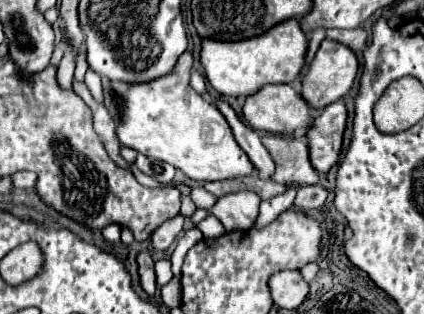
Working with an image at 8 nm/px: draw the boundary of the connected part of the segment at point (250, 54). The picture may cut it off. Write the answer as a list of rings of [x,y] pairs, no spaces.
[[[288,19],[286,23],[278,23],[274,31],[266,31],[266,35],[260,35],[258,39],[244,39],[242,43],[214,43],[210,39],[202,41],[202,51],[200,51],[200,61],[206,71],[206,77],[210,85],[226,97],[250,97],[256,91],[260,91],[264,85],[270,83],[294,83],[306,61],[306,51],[308,51],[308,37],[300,27],[298,19]]]

